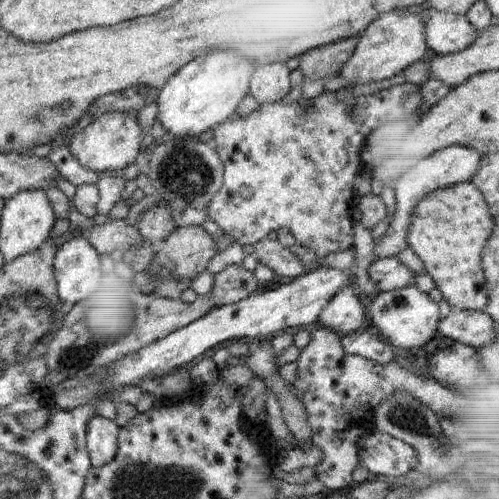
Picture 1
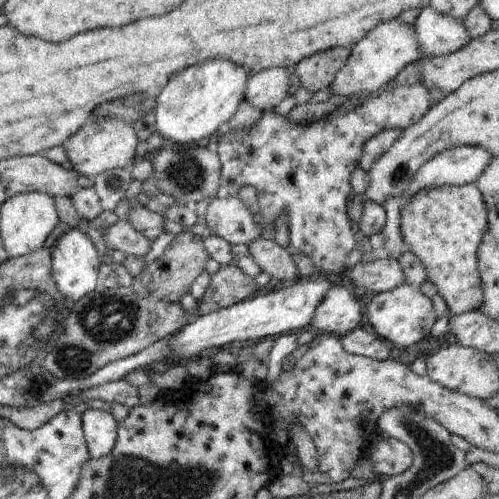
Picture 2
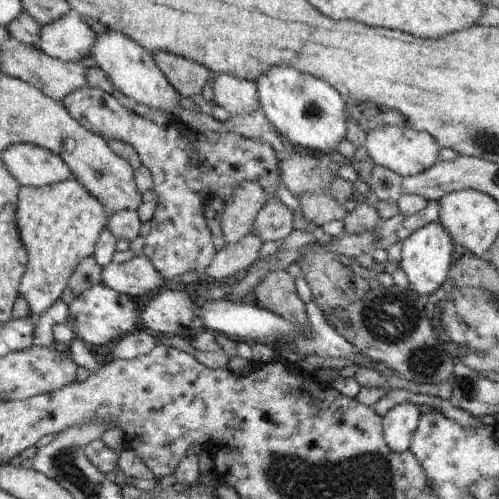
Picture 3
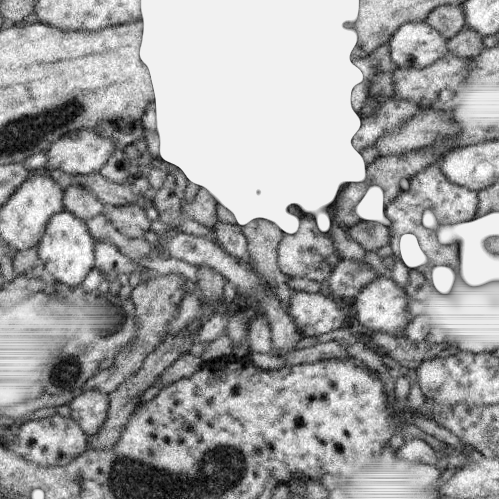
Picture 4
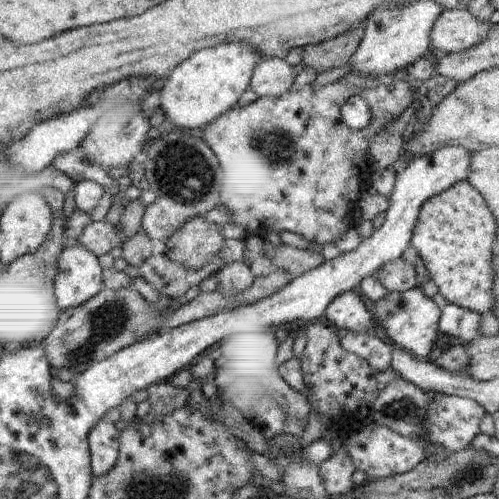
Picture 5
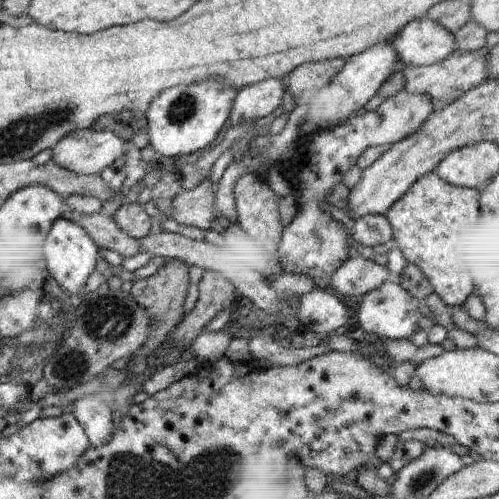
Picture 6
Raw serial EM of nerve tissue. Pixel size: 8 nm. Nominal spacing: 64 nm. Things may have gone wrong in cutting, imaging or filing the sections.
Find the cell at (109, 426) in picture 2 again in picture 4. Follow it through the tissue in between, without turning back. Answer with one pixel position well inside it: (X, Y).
(90, 410)

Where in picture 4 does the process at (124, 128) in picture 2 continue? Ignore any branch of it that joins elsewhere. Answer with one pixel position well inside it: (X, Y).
(82, 153)

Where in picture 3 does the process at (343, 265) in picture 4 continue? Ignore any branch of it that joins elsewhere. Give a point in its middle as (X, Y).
(134, 278)

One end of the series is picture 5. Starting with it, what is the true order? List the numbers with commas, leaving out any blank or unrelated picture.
5, 1, 2, 3, 6, 4

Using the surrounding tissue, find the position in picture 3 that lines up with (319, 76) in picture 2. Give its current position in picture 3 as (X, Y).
(179, 76)

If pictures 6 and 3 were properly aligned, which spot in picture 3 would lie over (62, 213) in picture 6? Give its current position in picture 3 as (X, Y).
(436, 213)

